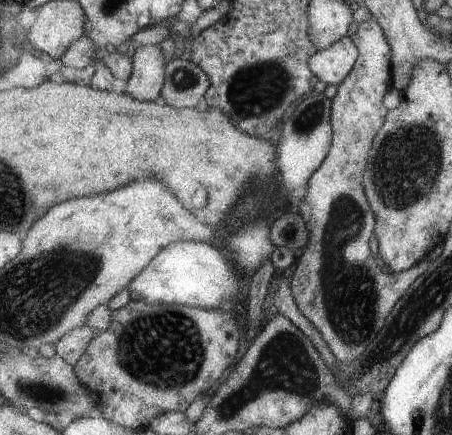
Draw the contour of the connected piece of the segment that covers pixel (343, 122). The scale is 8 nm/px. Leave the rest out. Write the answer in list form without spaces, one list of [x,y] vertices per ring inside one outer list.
[[[376,16],[361,22],[358,31],[352,36],[358,48],[358,60],[352,72],[339,84],[332,97],[333,143],[331,152],[322,166],[311,176],[307,193],[299,203],[299,212],[309,228],[309,241],[299,254],[297,268],[290,281],[292,295],[298,310],[320,332],[328,348],[340,363],[349,363],[364,354],[368,345],[374,344],[378,333],[386,326],[386,318],[394,305],[428,268],[432,260],[423,258],[407,271],[384,272],[378,266],[372,250],[370,236],[375,234],[377,218],[368,200],[365,189],[365,174],[375,138],[387,119],[388,108],[384,106],[384,96],[392,88],[394,68],[392,47]]]

